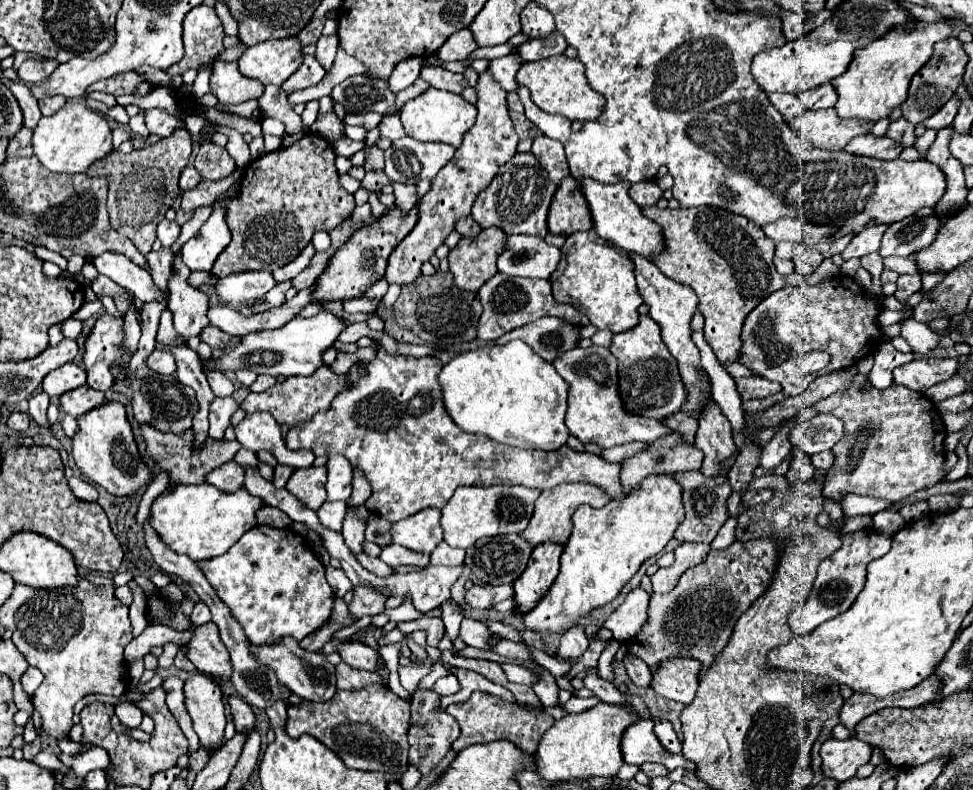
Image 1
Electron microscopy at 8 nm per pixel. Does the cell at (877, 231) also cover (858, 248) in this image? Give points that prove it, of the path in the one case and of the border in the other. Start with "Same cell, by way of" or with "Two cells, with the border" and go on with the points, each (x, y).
Same cell, by way of (864, 236)

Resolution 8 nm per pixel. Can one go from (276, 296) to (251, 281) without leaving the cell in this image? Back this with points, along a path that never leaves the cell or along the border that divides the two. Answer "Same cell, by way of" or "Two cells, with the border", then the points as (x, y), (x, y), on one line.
Two cells, with the border (253, 309), (257, 305), (266, 303), (266, 295), (276, 286), (276, 283)

